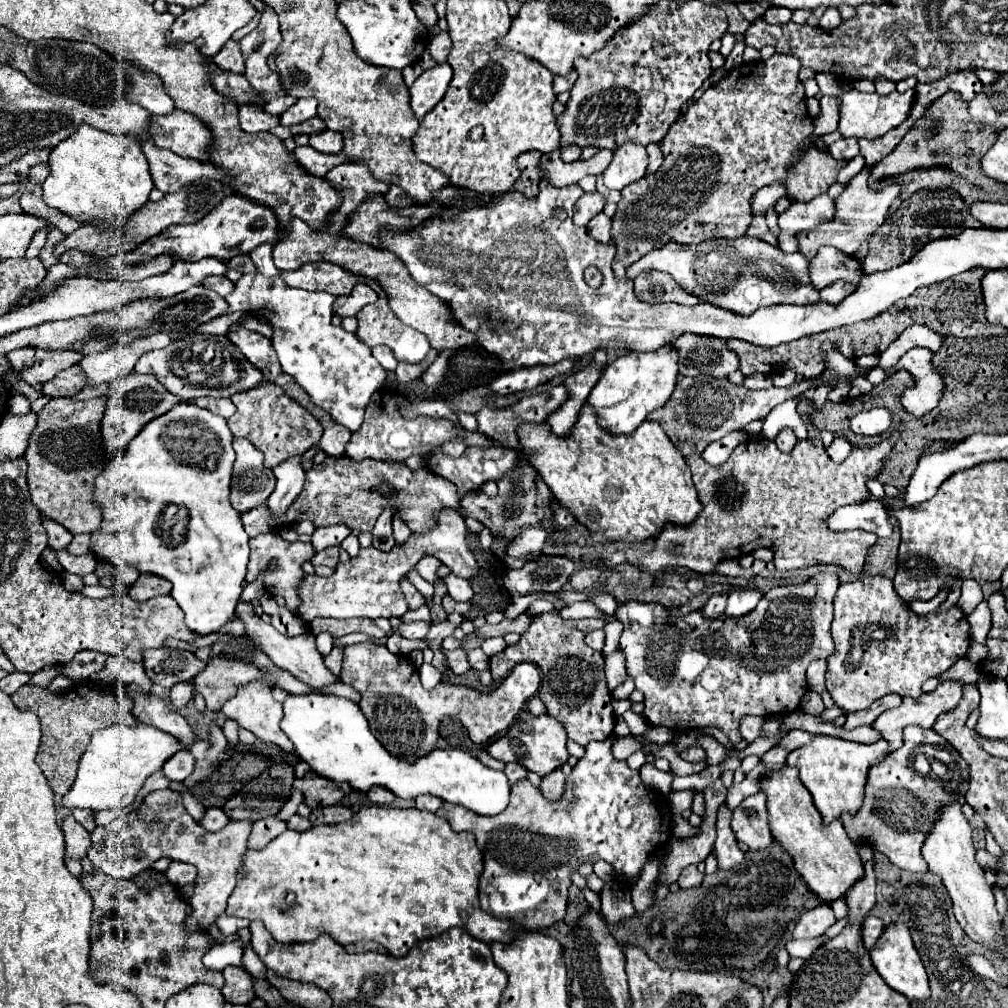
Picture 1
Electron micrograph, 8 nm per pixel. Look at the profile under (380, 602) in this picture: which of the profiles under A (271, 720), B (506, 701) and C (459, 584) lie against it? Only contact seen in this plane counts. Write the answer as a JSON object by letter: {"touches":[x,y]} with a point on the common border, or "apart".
{"A":"apart","B":"apart","C":{"touches":[458,576]}}

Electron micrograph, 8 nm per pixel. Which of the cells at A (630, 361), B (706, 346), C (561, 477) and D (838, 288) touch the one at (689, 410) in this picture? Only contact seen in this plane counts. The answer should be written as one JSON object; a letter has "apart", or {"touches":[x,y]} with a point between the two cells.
{"A":{"touches":[667,400]},"B":{"touches":[704,374]},"C":{"touches":[668,437]},"D":"apart"}

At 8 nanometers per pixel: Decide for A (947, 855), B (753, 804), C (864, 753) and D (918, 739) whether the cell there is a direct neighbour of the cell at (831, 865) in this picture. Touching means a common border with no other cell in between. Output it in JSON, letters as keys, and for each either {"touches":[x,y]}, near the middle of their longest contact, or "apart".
{"A":"apart","B":{"touches":[767,813]},"C":{"touches":[811,796]},"D":{"touches":[848,833]}}

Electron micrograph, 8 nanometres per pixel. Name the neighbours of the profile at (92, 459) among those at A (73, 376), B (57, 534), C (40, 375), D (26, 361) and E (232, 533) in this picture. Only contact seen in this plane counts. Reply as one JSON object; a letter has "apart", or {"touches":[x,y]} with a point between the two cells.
{"A":{"touches":[58,396]},"B":{"touches":[59,523]},"C":"apart","D":"apart","E":{"touches":[92,496]}}

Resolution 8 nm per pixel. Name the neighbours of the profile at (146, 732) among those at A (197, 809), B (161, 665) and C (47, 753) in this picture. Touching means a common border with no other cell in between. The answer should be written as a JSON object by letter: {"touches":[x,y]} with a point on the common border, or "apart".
{"A":"apart","B":"apart","C":{"touches":[84,752]}}

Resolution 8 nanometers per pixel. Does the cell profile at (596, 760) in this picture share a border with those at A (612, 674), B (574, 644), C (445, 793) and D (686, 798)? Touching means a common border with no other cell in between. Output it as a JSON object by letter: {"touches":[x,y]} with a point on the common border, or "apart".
{"A":"apart","B":{"touches":[599,740]},"C":{"touches":[481,814]},"D":{"touches":[669,805]}}

